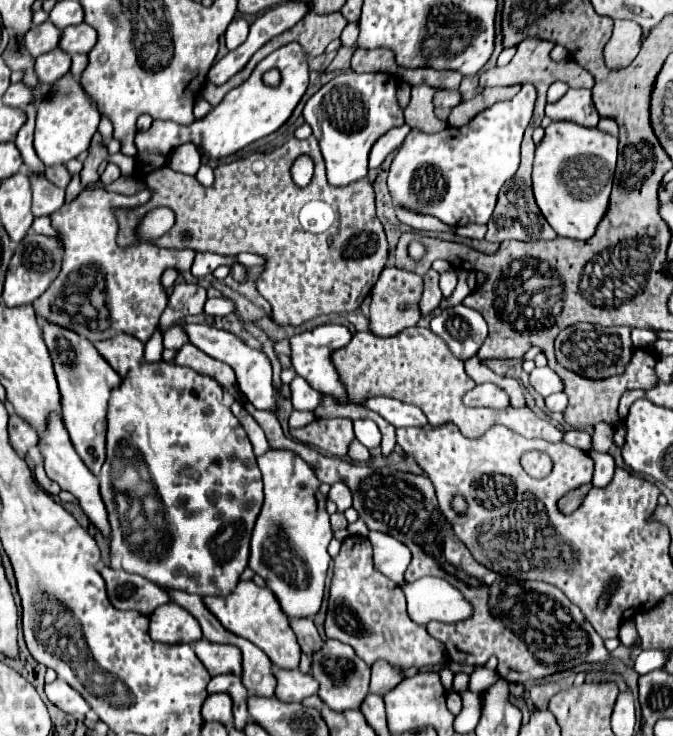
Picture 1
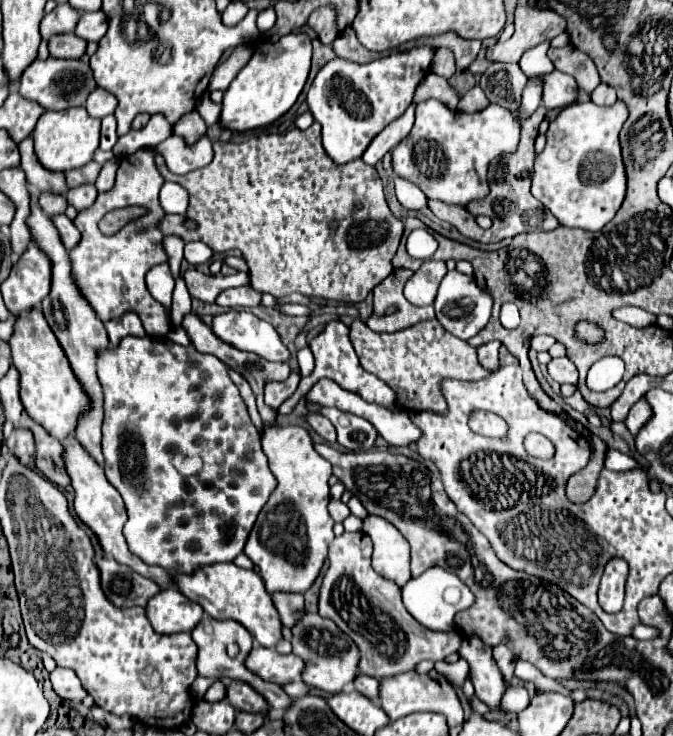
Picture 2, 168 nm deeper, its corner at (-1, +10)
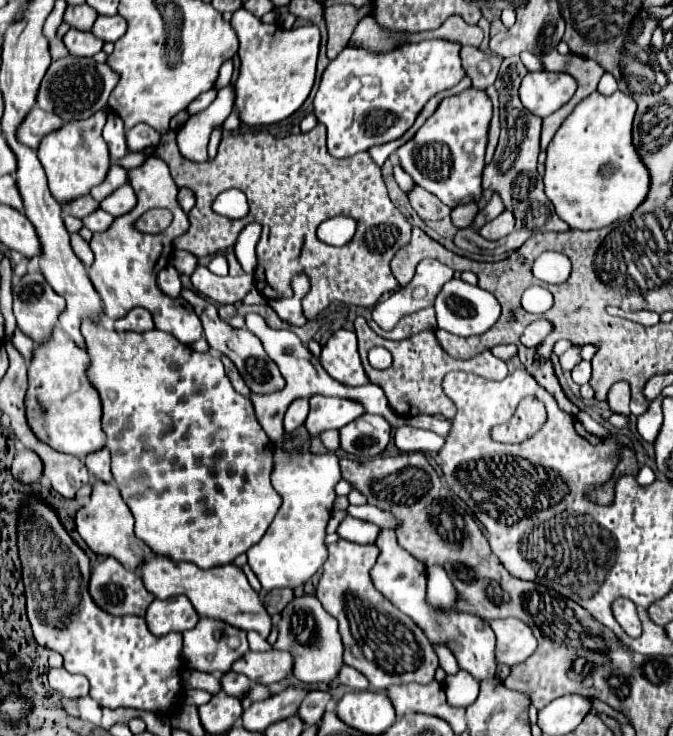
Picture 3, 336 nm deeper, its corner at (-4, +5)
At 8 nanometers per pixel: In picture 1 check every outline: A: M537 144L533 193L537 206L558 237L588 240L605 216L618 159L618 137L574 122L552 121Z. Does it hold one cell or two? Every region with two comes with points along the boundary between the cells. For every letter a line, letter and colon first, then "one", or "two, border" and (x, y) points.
A: one

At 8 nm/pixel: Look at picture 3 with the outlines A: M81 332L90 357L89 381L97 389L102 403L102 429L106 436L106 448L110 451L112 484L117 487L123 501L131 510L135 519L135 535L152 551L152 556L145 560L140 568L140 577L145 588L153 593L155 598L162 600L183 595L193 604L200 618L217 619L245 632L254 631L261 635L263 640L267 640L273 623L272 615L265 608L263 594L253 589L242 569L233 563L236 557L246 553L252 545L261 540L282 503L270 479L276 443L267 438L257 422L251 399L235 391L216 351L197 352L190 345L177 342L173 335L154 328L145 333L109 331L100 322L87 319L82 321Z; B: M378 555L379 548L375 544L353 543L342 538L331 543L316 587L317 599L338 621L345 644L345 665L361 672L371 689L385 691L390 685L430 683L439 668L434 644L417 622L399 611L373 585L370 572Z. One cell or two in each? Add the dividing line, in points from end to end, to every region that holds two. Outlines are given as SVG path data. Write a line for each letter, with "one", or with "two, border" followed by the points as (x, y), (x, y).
A: two, border (152, 556), (160, 555), (175, 561), (189, 560), (203, 569), (228, 562), (232, 563)
B: one

